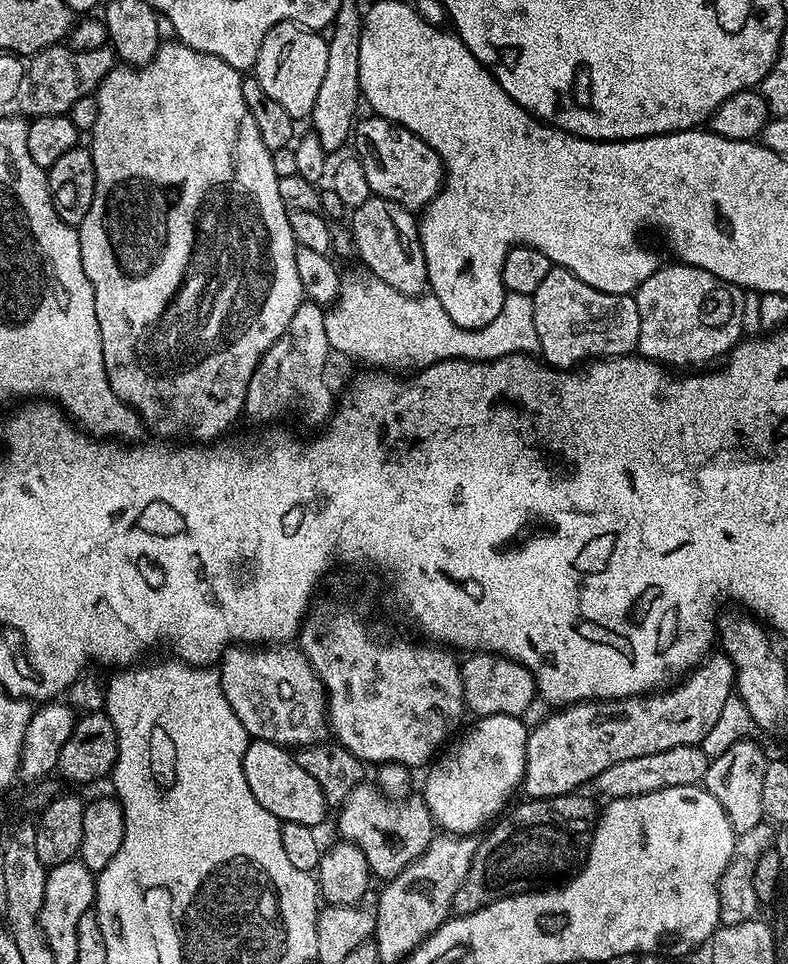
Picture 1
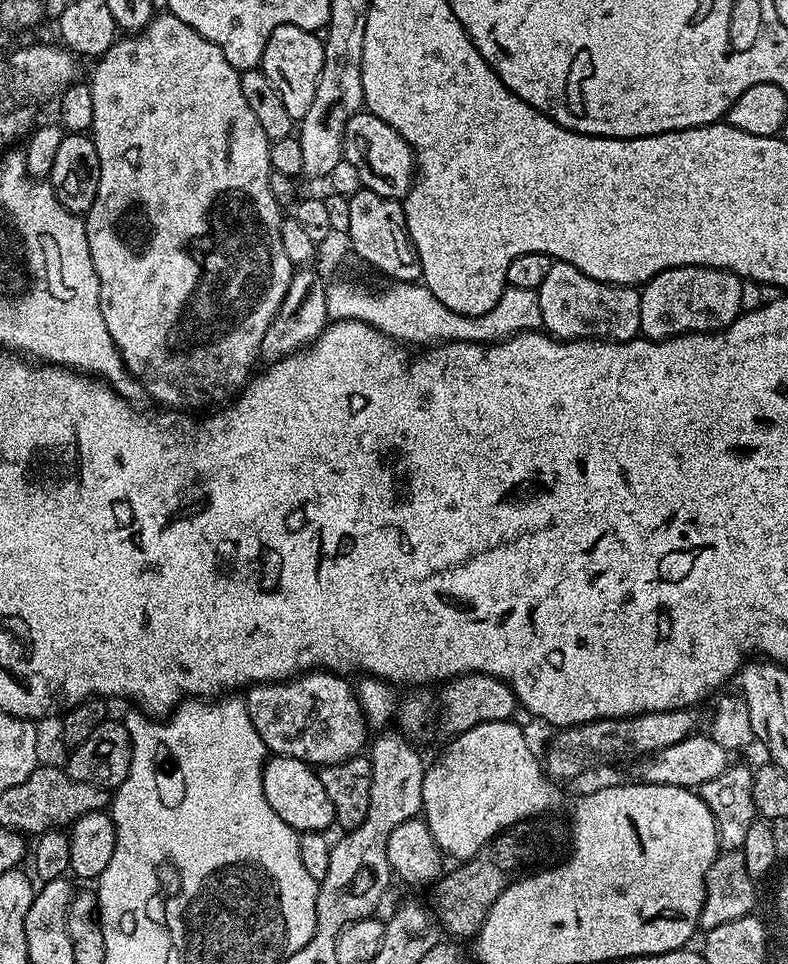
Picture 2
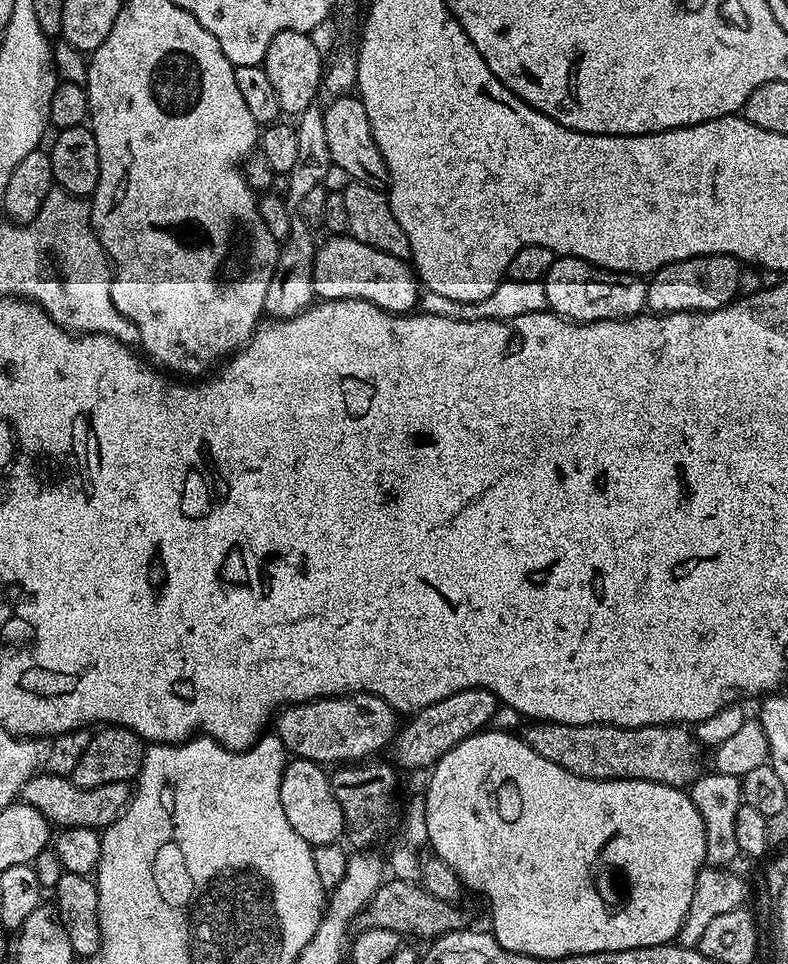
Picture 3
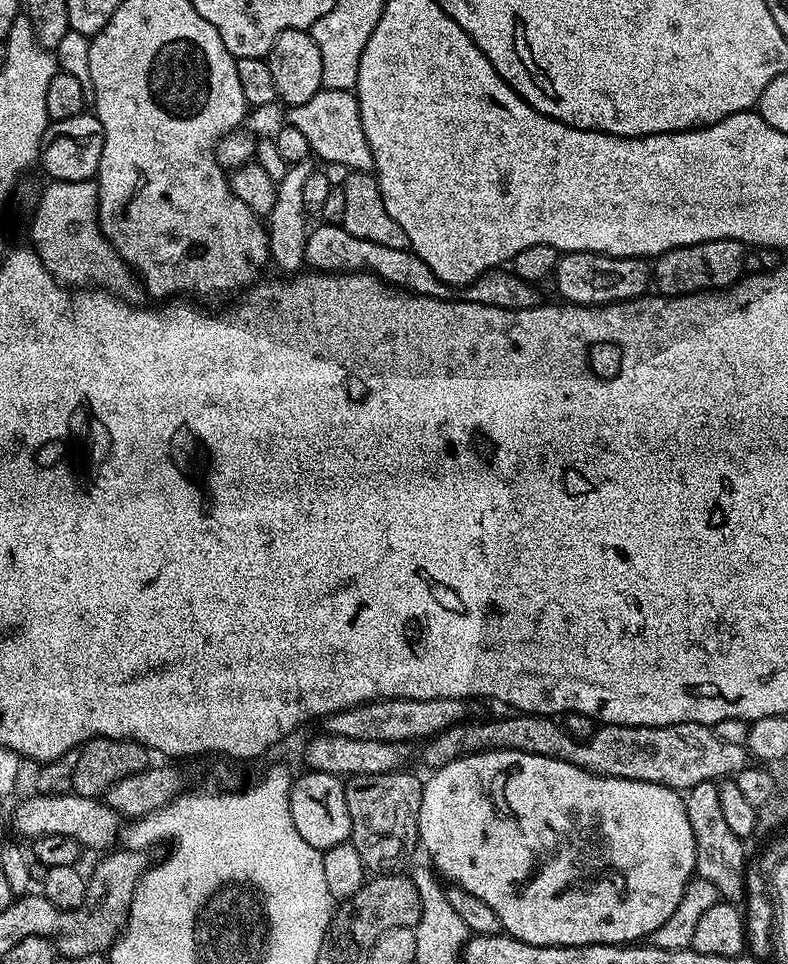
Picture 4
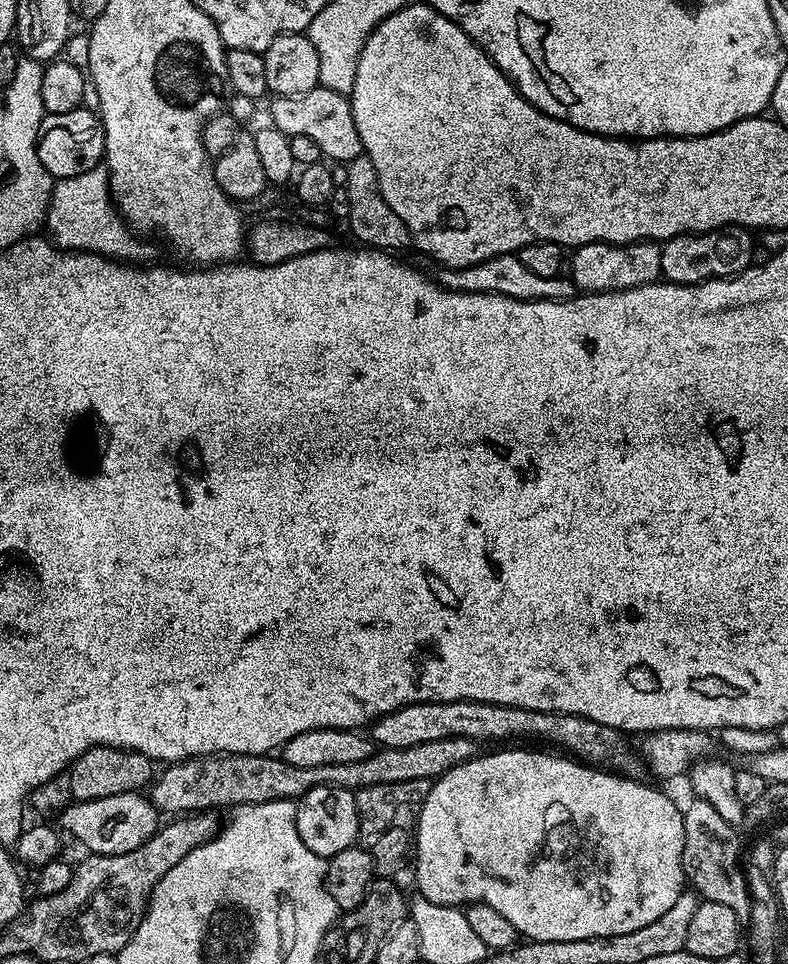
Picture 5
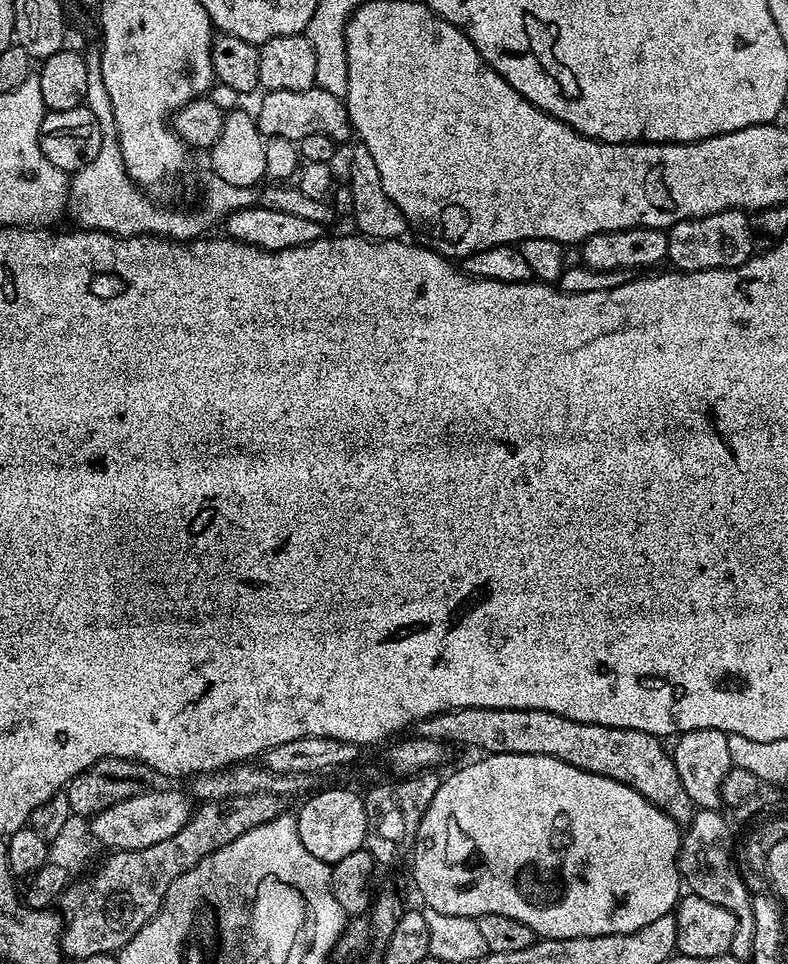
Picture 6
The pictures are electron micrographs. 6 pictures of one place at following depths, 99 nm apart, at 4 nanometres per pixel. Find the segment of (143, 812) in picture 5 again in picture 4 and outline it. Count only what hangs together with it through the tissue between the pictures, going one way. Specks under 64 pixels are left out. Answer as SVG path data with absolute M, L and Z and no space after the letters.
M32 794L29 800L24 800L16 808L16 813L10 816L10 828L17 832L20 836L28 836L27 838L35 838L45 836L46 834L66 834L66 838L74 838L79 842L81 849L88 848L104 848L108 850L113 847L115 840L119 841L122 836L122 824L120 828L121 813L117 812L103 799L93 798L91 796L78 796L75 794L47 796Z

